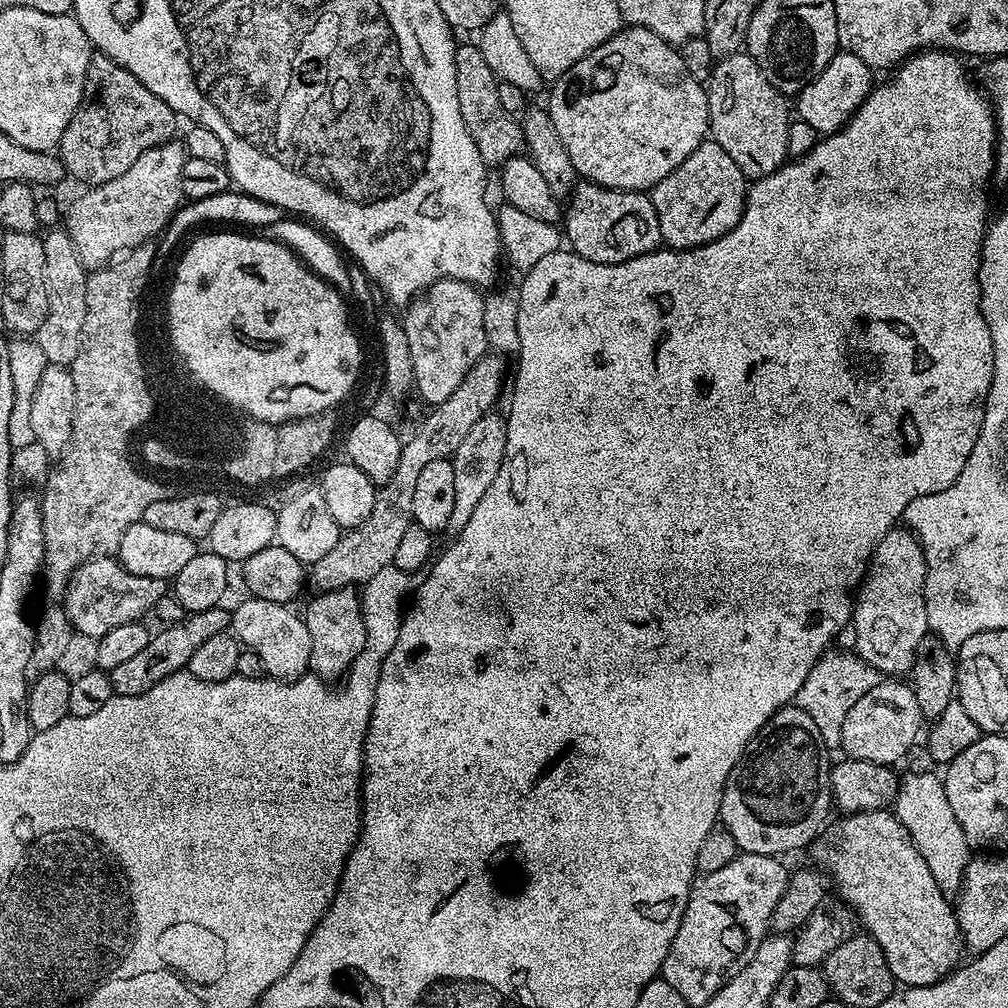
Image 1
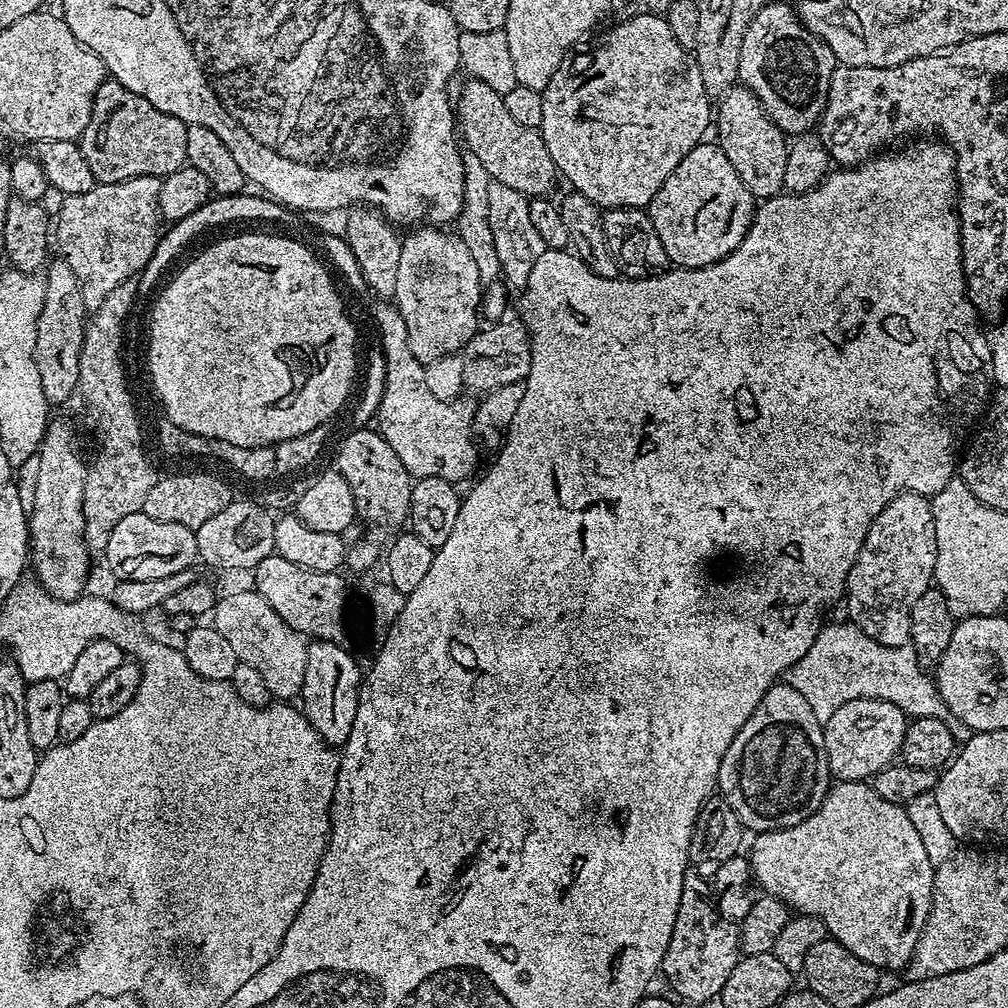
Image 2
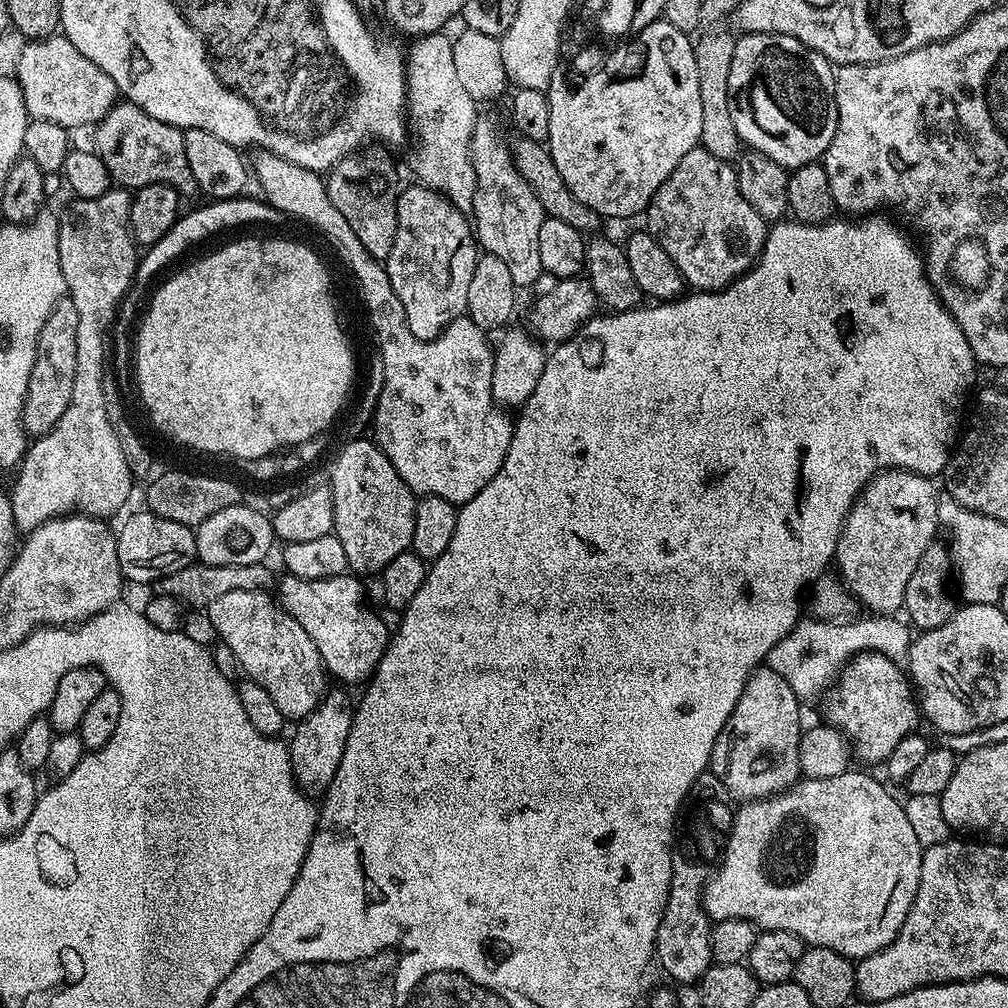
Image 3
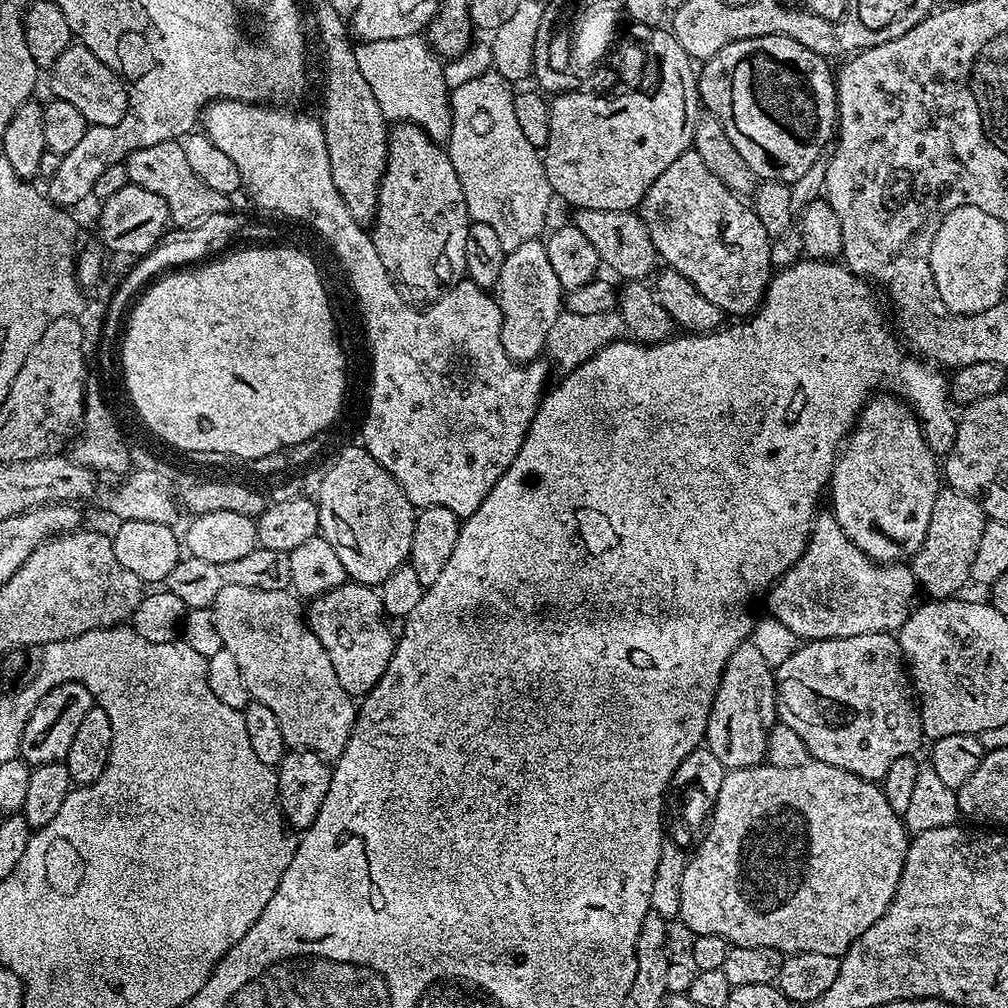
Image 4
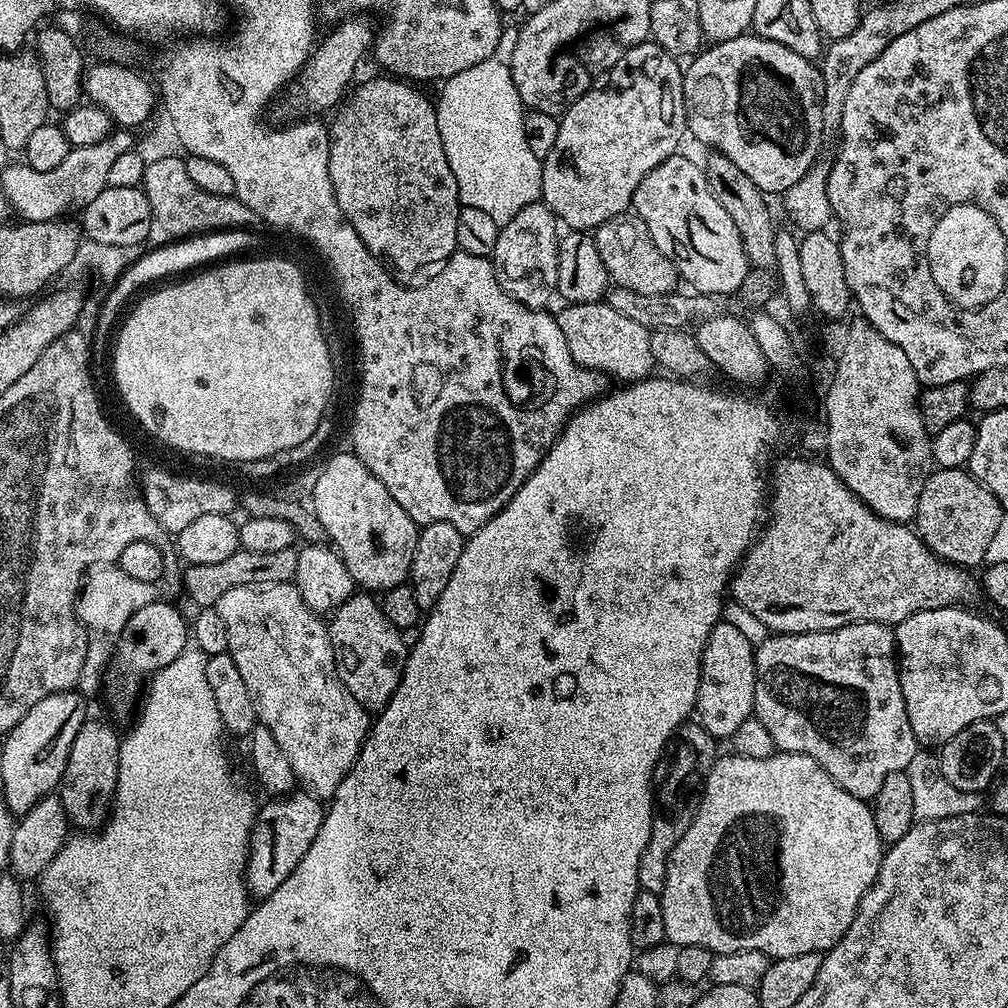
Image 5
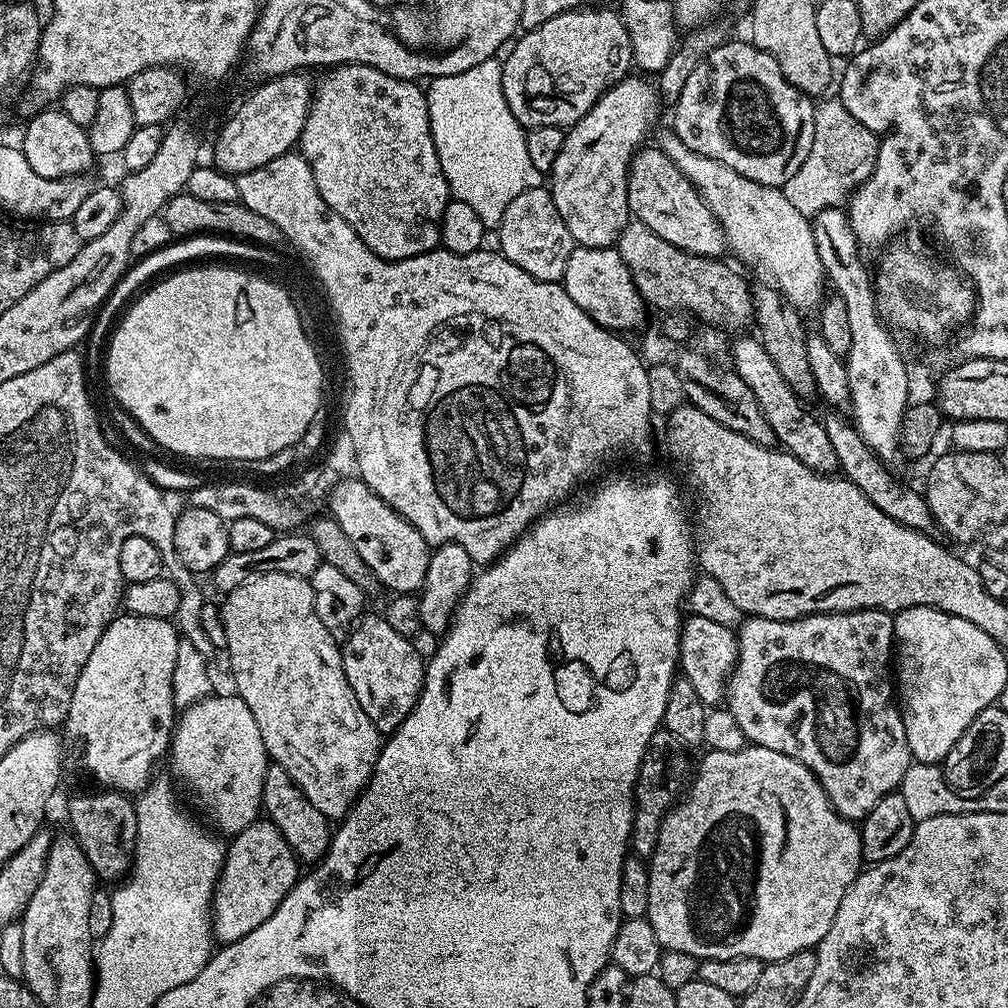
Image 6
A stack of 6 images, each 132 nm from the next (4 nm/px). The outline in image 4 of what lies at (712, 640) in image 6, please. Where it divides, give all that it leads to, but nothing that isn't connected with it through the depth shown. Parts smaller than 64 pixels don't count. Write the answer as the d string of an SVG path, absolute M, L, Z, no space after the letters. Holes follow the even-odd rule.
M739 644L722 670L718 690L710 706L710 718L704 731L706 747L718 762L722 762L725 770L753 768L755 764L765 763L768 732L777 722L774 668L767 664L754 644Z

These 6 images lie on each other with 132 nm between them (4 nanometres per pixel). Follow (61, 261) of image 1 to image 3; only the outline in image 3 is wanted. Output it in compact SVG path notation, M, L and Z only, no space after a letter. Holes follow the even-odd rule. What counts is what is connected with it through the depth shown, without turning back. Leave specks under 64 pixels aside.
M65 298L57 302L54 310L50 310L50 314L38 334L36 361L30 370L28 389L20 419L24 423L25 433L29 437L45 436L56 425L58 418L62 418L62 414L66 414L66 406L70 406L70 390L74 386L74 350L78 350L78 310L72 300Z

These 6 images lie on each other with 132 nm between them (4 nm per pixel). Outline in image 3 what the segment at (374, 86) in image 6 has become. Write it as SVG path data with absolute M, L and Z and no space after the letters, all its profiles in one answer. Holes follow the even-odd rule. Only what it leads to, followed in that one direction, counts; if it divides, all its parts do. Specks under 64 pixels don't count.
M419 186L408 188L399 193L397 202L397 234L394 236L394 246L386 259L390 286L394 294L398 294L398 302L402 302L402 310L406 314L406 326L410 334L419 340L433 340L450 326L459 316L467 313L467 294L471 279L474 278L474 268L478 257L478 241L474 235L473 225L469 217L459 212L448 201L448 197L436 191L435 188Z

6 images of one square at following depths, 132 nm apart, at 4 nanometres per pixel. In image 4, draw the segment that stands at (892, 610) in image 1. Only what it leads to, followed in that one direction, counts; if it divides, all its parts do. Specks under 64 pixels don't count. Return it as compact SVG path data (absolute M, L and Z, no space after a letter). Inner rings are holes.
M873 395L865 403L832 465L830 511L838 526L842 526L846 538L850 538L858 550L879 563L895 564L915 556L926 538L930 514L934 510L936 496L942 490L942 468L937 453L924 441L924 430L913 409L903 399L879 395Z

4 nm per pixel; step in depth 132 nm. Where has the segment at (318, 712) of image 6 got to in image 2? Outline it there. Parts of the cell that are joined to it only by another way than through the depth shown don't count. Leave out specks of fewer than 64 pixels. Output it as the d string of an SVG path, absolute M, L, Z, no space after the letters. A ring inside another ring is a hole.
M254 590L248 592L232 592L229 596L221 595L217 599L216 607L210 616L211 623L234 646L234 654L240 659L240 663L254 666L258 674L262 674L262 679L266 681L266 686L270 686L273 697L280 702L288 702L293 698L299 697L300 691L304 688L304 679L306 678L306 658L308 657L309 641L303 632L294 630Z

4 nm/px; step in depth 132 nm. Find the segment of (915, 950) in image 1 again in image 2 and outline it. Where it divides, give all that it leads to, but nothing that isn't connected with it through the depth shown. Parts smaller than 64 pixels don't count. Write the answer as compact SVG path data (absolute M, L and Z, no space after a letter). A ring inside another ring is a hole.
M842 780L833 783L828 789L828 797L802 822L797 828L782 828L778 832L762 832L755 837L752 844L752 856L750 855L750 867L755 883L764 887L763 891L769 896L782 901L793 913L813 916L818 918L826 926L828 936L836 940L850 954L862 958L862 962L870 962L870 966L887 970L887 968L907 969L912 960L914 950L918 946L918 938L926 926L926 918L930 914L932 905L932 883L936 877L934 861L926 855L926 850L922 846L922 838L918 835L918 830L914 830L914 822L910 822L910 814L903 804L886 802L882 794L878 794L872 789L871 783L862 780Z

